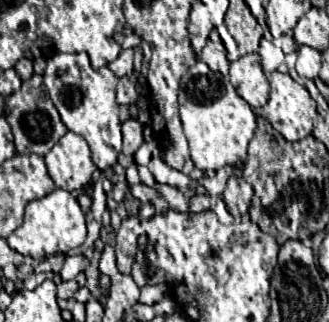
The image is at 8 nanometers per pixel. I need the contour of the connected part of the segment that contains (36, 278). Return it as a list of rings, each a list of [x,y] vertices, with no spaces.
[[[32,273],[29,277],[27,277],[24,281],[24,287],[28,290],[34,290],[38,287],[44,280],[53,279],[54,273]]]

